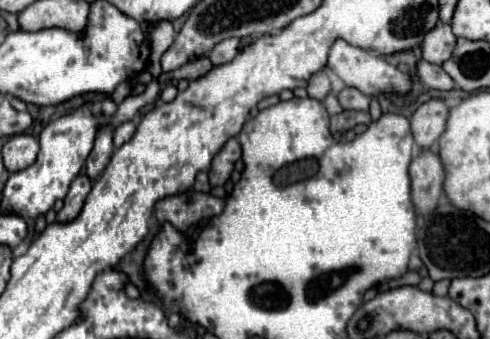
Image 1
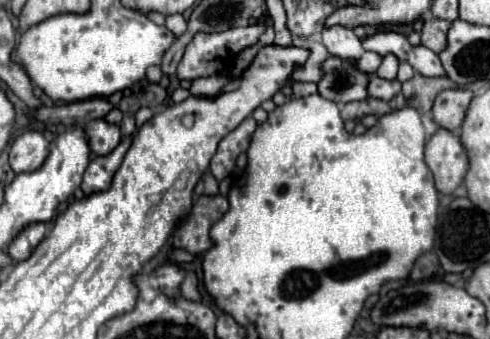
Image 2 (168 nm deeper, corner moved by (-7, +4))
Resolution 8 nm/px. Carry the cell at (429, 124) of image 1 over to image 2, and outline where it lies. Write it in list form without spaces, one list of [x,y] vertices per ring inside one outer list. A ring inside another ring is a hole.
[[[463,88],[439,92],[431,108],[435,124],[439,128],[447,128],[449,132],[459,132],[471,98],[473,98],[473,92]]]

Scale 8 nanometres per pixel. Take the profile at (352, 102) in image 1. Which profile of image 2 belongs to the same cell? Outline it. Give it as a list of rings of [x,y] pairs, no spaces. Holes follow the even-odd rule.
[[[375,74],[369,78],[369,84],[367,84],[367,94],[371,98],[379,98],[379,100],[391,100],[399,90],[401,90],[401,82],[397,82],[397,80],[387,82]]]

